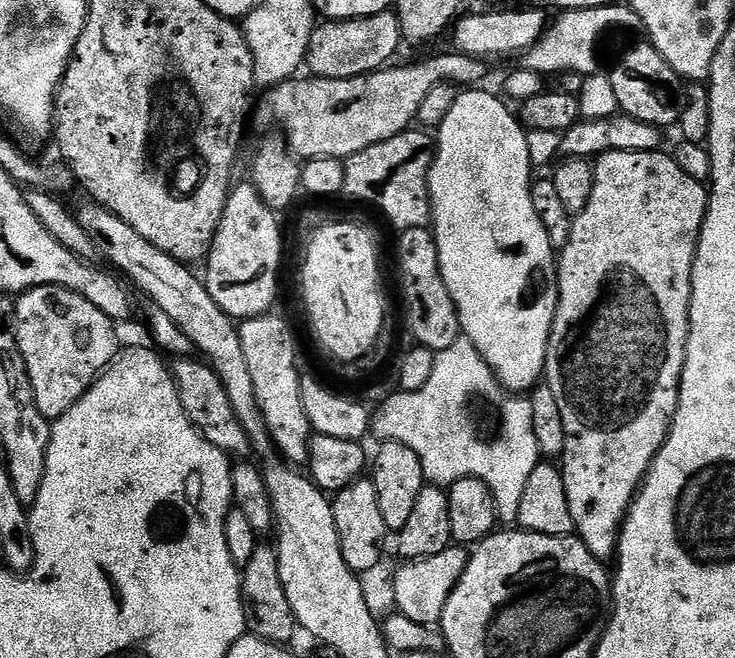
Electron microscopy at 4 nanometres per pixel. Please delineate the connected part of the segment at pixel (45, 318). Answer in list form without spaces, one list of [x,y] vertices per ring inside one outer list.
[[[47,284],[30,288],[19,293],[17,304],[14,304],[14,331],[18,350],[26,362],[30,386],[34,390],[34,402],[38,410],[49,422],[62,418],[70,406],[74,406],[91,389],[92,384],[108,369],[118,355],[116,348],[117,325],[94,302],[86,302],[76,292],[60,288],[57,284]]]

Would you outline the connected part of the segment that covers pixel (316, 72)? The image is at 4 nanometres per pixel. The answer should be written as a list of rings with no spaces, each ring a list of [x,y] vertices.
[[[379,12],[357,20],[328,20],[316,26],[310,38],[306,68],[313,77],[322,80],[349,80],[378,72],[402,48],[400,23],[391,12]]]

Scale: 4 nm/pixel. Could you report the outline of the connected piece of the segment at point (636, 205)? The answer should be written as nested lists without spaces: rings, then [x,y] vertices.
[[[663,151],[655,152],[607,152],[596,161],[592,170],[594,186],[590,190],[590,202],[572,222],[570,242],[559,253],[556,281],[560,291],[560,301],[554,314],[554,322],[548,339],[543,379],[554,390],[558,398],[558,410],[562,410],[562,426],[566,426],[566,446],[562,457],[562,471],[566,498],[570,502],[570,518],[574,518],[575,535],[601,562],[608,562],[616,555],[616,544],[620,540],[620,525],[628,515],[632,499],[644,483],[648,467],[658,454],[658,450],[668,440],[672,419],[680,397],[680,379],[686,362],[686,342],[688,341],[688,319],[690,318],[690,294],[692,293],[692,267],[696,257],[696,247],[700,241],[702,222],[708,209],[709,189],[703,183],[690,178],[678,166],[671,155],[663,156]]]

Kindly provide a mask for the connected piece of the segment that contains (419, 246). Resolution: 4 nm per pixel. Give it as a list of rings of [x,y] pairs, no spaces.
[[[431,227],[406,228],[399,236],[400,288],[404,291],[404,316],[408,319],[408,328],[419,347],[441,352],[454,346],[462,333],[454,298],[450,298],[450,290],[446,290],[446,282],[442,278],[436,237]]]

